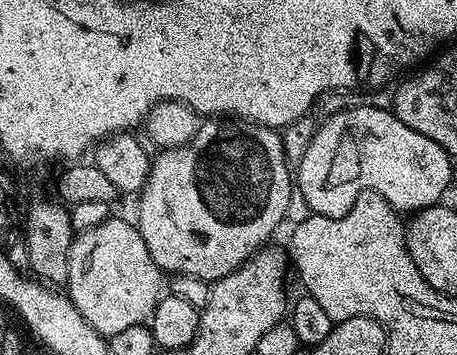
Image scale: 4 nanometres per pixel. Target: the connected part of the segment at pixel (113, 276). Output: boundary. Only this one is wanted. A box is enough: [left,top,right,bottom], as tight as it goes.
[67,215,163,339]

